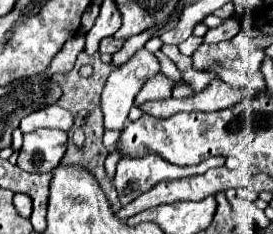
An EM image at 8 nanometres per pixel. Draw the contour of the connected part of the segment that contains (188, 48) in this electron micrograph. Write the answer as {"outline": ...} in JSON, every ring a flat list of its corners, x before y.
{"outline":[[190,35,186,41,182,41,180,45,178,45,178,49,184,53,184,55,192,55,196,49,198,49,198,45,202,43,202,39,200,37,194,37,194,35]]}

